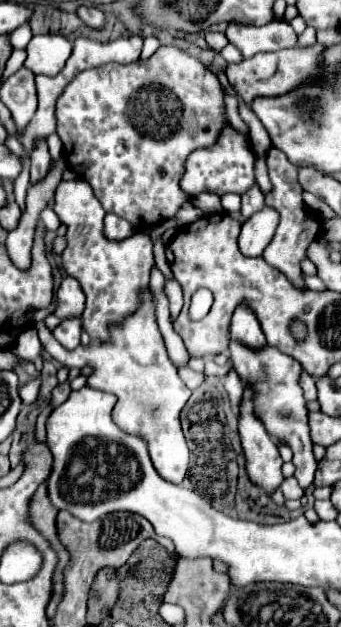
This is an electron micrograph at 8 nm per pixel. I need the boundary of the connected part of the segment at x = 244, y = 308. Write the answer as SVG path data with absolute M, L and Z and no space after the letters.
M243 302L237 306L231 318L231 338L241 338L247 346L263 346L265 344L265 334L259 326L257 316L253 310Z

